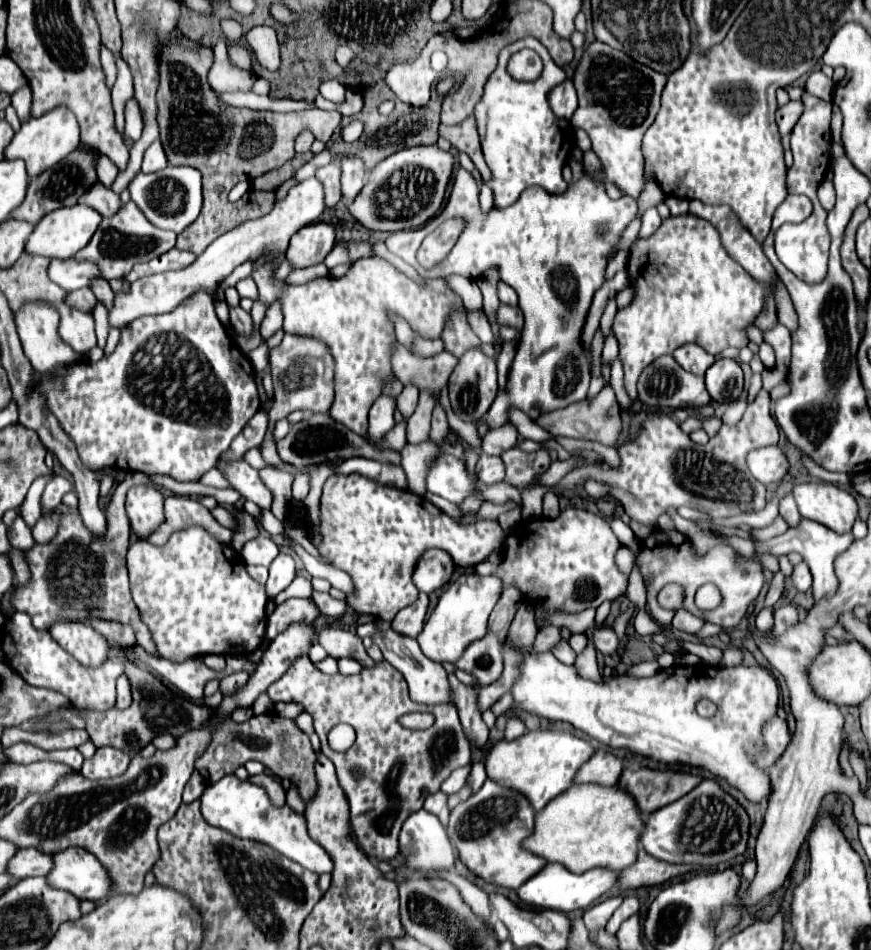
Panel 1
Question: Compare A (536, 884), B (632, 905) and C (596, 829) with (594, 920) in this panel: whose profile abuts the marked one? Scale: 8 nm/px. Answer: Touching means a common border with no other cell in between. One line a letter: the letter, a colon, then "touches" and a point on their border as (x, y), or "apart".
A: touches (594, 903)
B: touches (615, 910)
C: apart

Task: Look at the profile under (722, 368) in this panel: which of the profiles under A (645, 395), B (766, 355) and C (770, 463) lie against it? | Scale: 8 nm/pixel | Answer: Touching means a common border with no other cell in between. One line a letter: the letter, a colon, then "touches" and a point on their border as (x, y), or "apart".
A: touches (707, 389)
B: apart
C: apart

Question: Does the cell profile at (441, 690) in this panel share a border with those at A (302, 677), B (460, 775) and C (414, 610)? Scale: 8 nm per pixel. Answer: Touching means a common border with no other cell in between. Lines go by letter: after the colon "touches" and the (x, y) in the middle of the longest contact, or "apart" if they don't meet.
A: touches (407, 688)
B: apart
C: touches (401, 634)

